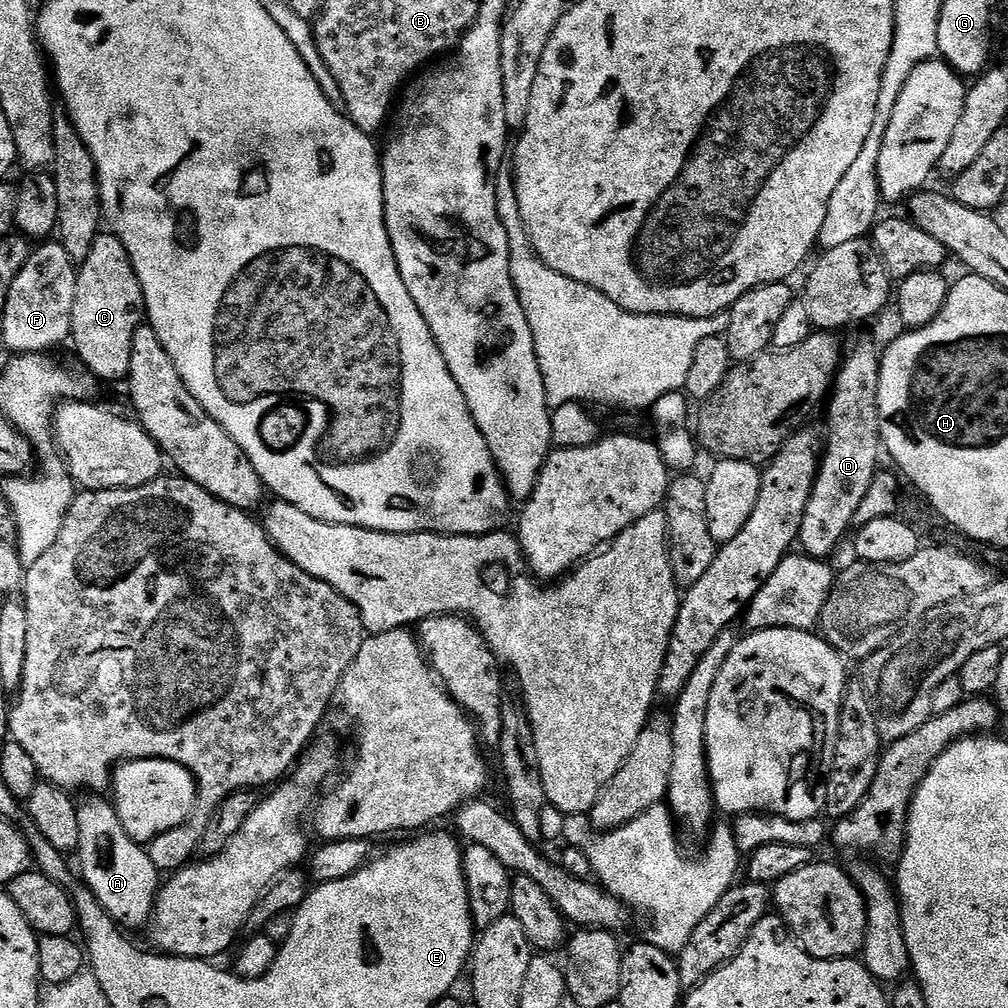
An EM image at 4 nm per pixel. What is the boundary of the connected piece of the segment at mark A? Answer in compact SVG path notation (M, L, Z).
M88 798L85 804L81 803L78 807L78 838L80 839L78 857L80 856L80 872L84 875L83 883L94 894L94 898L98 898L98 902L104 907L104 913L116 921L121 929L140 928L143 924L145 927L154 915L154 905L162 887L160 872L156 869L155 862L148 857L149 849L145 845L134 842L134 838L126 834L126 829L122 827L122 822L116 813L115 803L105 800Z

